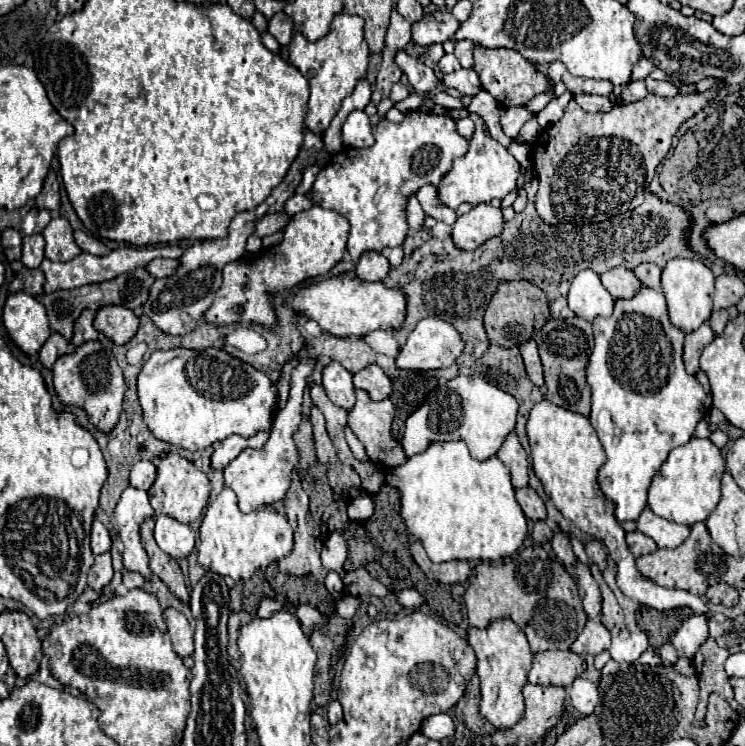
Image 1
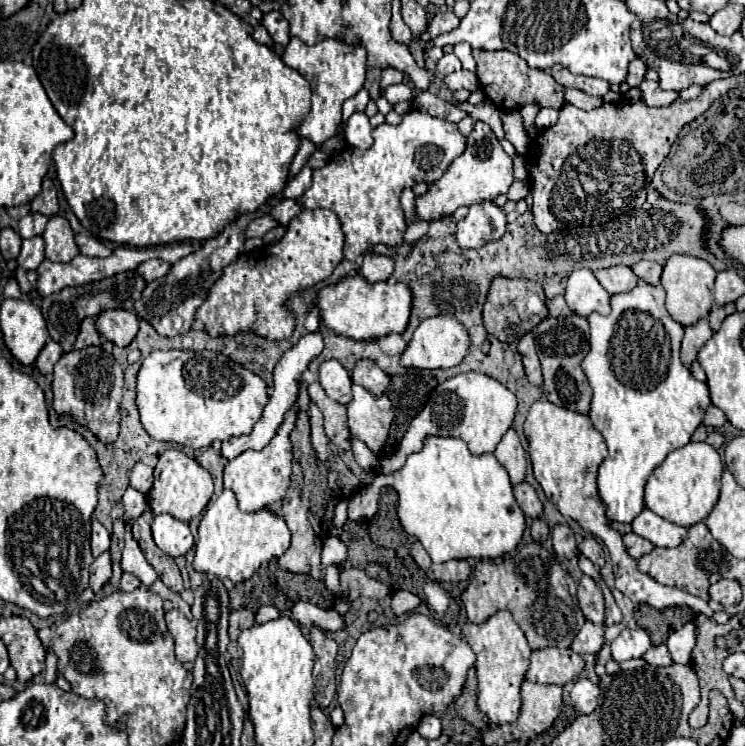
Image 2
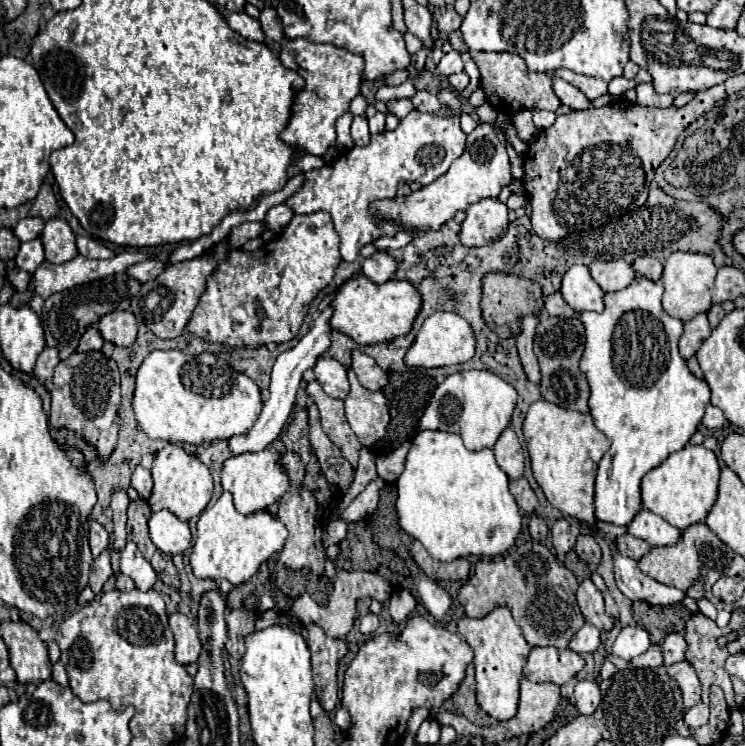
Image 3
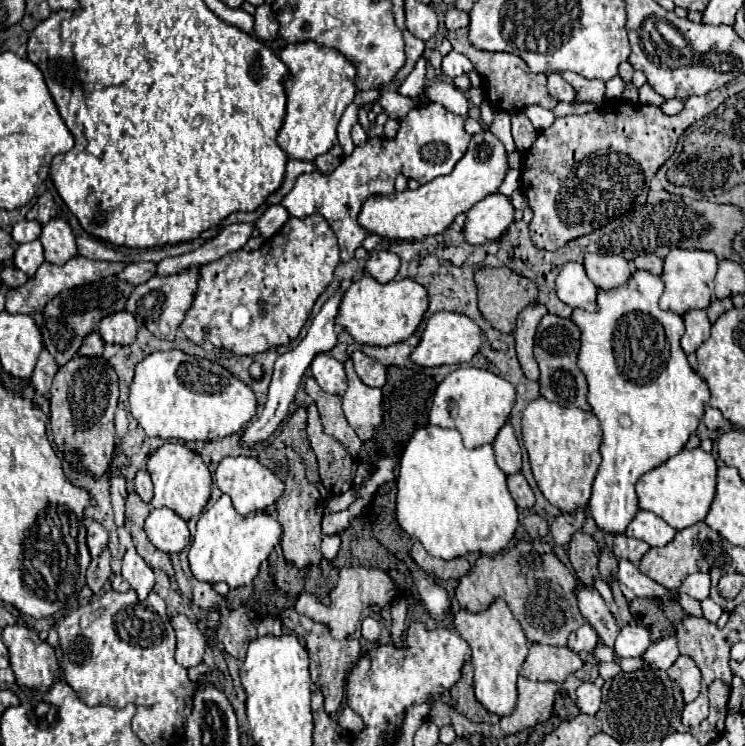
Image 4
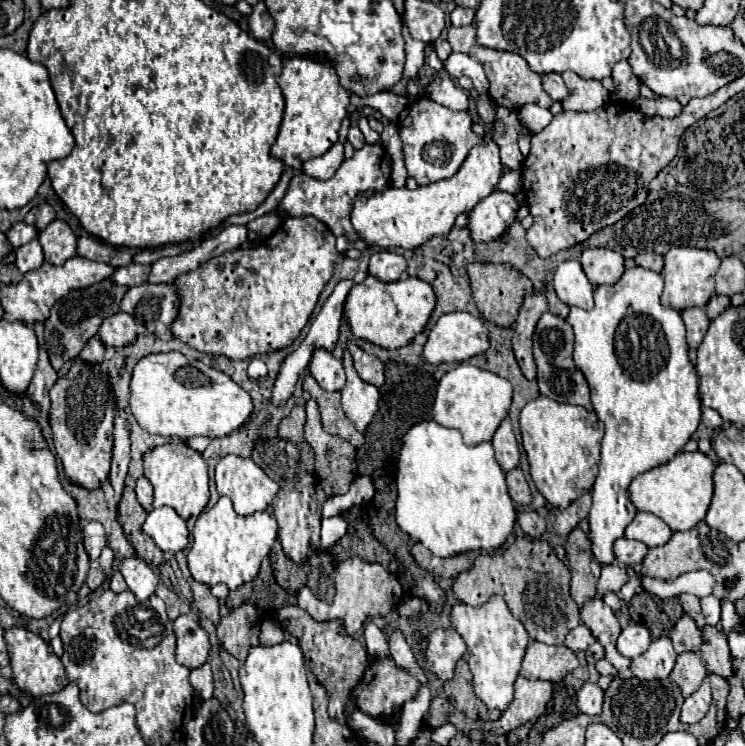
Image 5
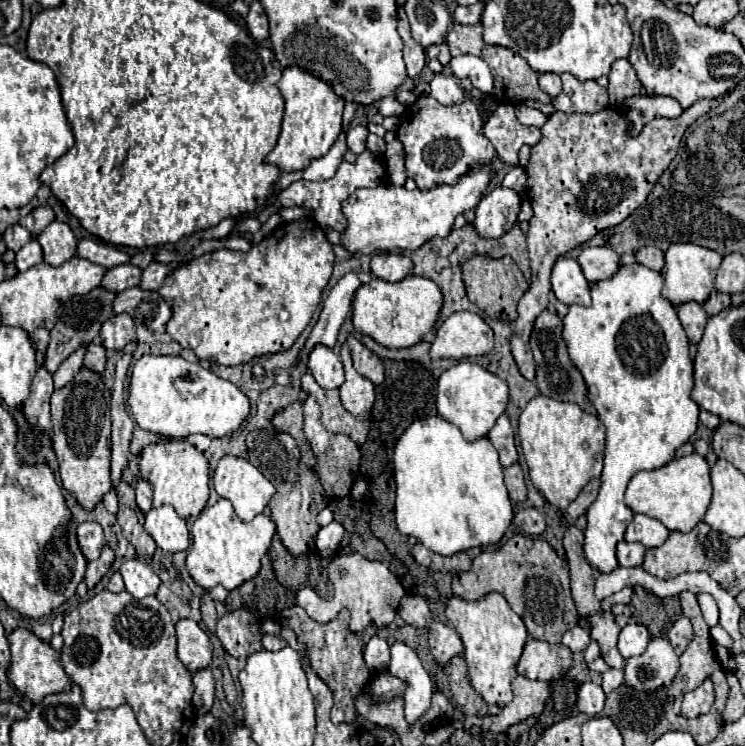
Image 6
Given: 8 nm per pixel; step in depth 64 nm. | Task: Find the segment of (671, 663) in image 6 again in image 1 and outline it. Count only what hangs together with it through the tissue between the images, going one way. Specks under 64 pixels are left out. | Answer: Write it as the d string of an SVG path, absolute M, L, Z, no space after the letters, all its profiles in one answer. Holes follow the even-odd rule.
M694 614L690 616L682 628L672 636L672 644L678 650L680 658L694 658L700 644L708 638L708 616L706 614Z

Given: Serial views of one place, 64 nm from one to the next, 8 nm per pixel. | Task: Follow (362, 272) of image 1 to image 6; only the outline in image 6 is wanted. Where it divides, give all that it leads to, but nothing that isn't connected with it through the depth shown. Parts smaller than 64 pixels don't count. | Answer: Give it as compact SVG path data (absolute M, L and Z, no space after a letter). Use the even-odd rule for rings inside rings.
M376 254L370 262L372 274L386 282L400 282L412 270L412 260L402 254Z

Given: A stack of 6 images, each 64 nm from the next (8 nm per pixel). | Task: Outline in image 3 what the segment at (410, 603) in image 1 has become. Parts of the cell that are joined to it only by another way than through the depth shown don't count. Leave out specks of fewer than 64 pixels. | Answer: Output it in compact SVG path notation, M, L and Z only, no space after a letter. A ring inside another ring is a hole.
M402 590L402 592L396 592L392 594L390 598L390 616L394 622L402 622L406 620L406 616L416 608L416 598L408 592L408 590Z

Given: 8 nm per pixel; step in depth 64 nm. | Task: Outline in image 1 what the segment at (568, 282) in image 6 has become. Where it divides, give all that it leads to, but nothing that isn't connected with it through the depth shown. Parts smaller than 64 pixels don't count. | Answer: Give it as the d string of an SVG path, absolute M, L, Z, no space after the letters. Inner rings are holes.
M592 270L580 272L568 292L568 306L576 316L592 322L596 316L610 316L614 310L614 298L602 286L600 276Z

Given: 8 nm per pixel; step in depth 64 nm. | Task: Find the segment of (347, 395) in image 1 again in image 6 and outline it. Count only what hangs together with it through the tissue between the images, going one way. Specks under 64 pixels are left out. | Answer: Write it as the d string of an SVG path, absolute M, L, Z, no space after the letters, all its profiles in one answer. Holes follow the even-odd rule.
M318 344L310 352L308 370L322 388L338 388L344 382L344 370L340 358L322 344Z

